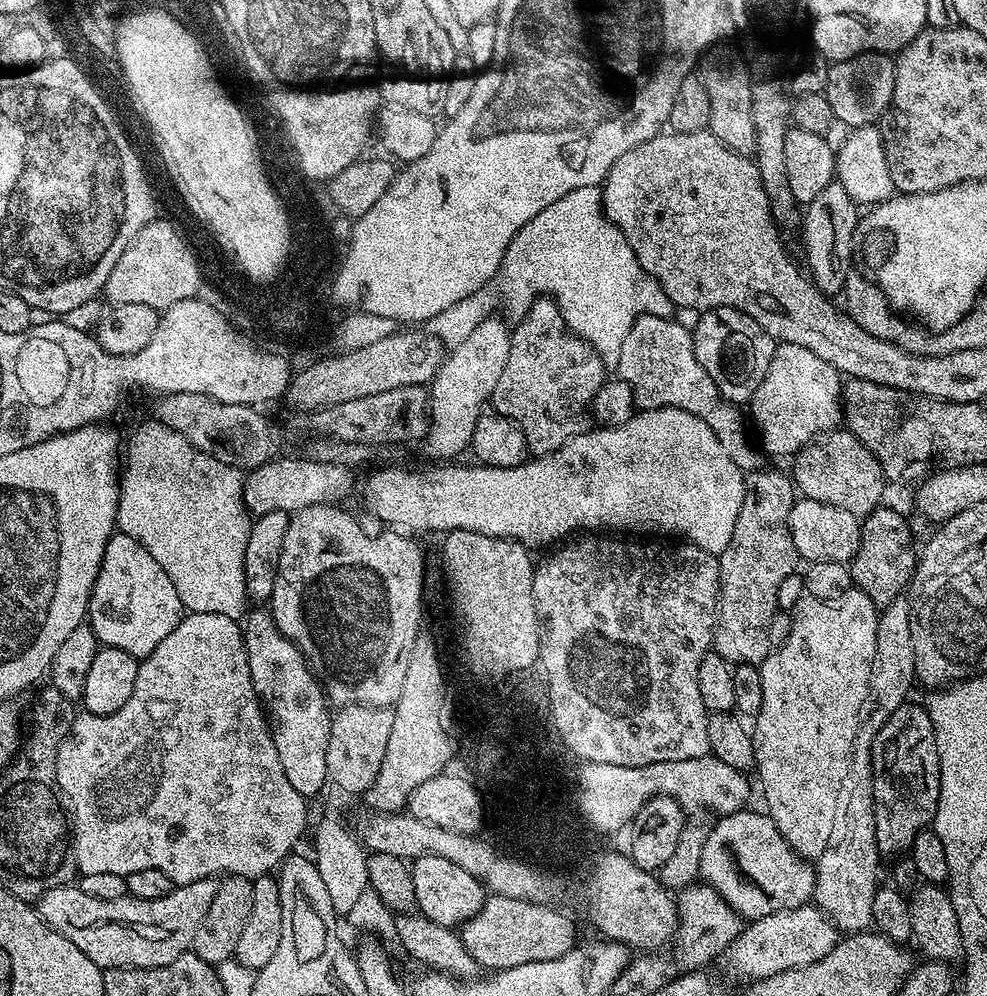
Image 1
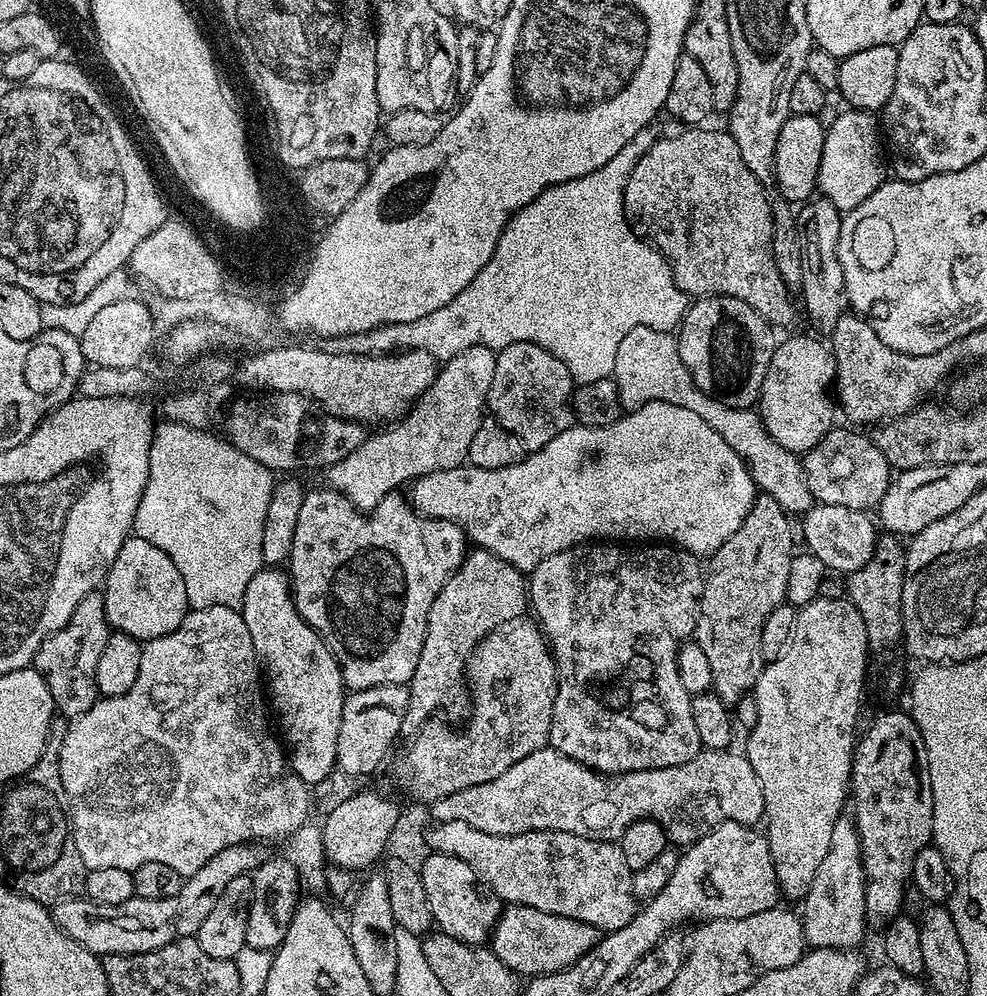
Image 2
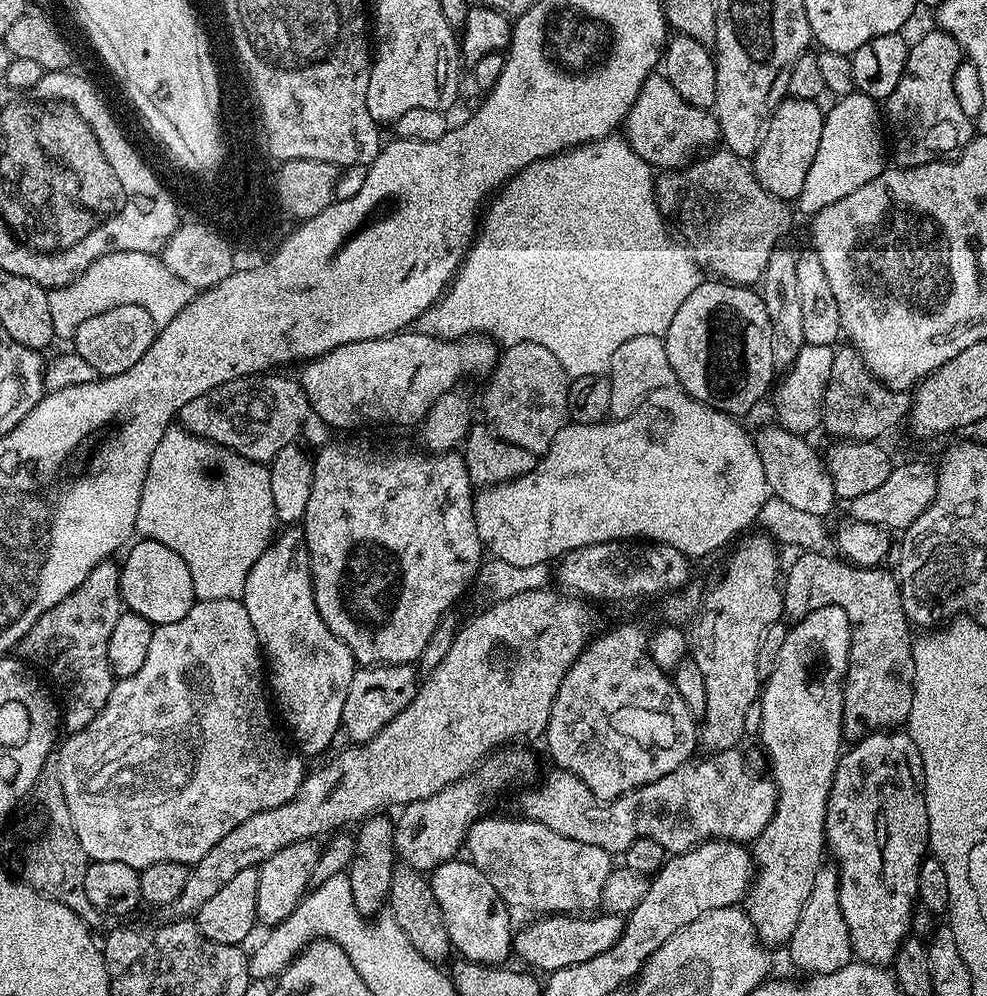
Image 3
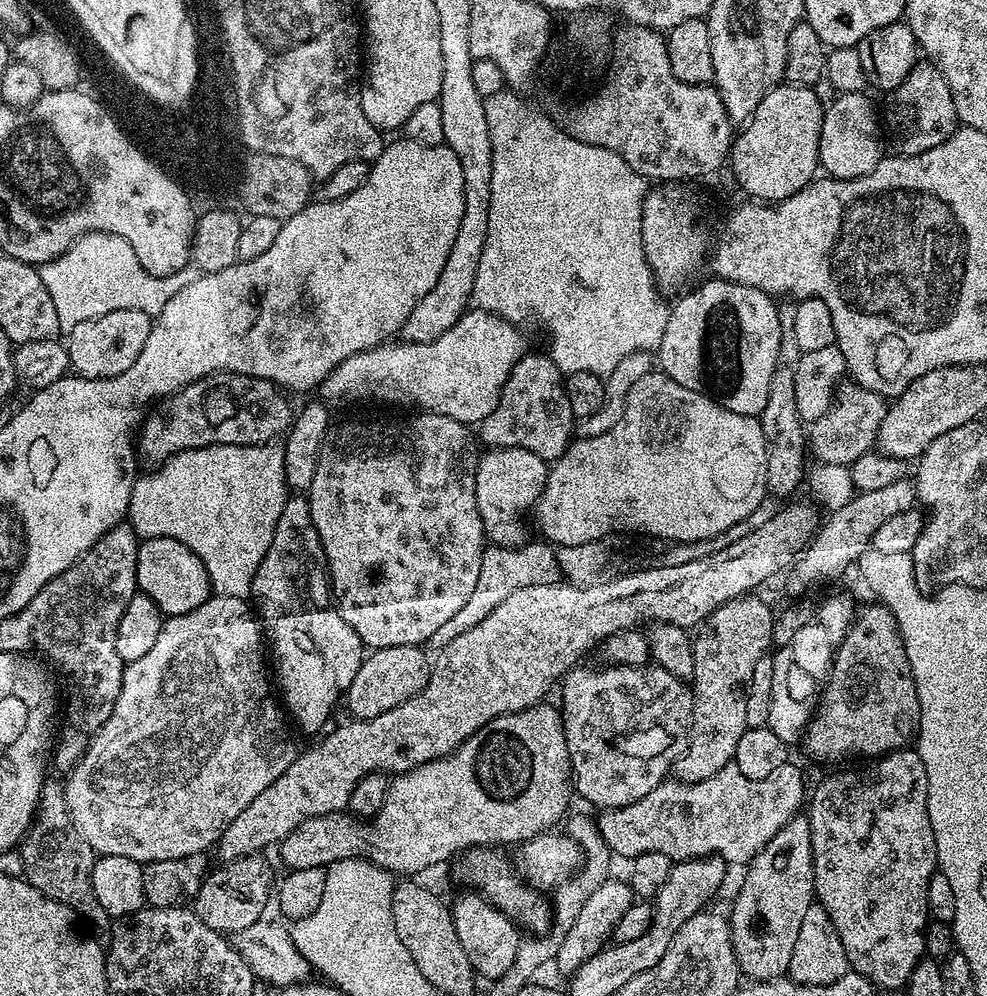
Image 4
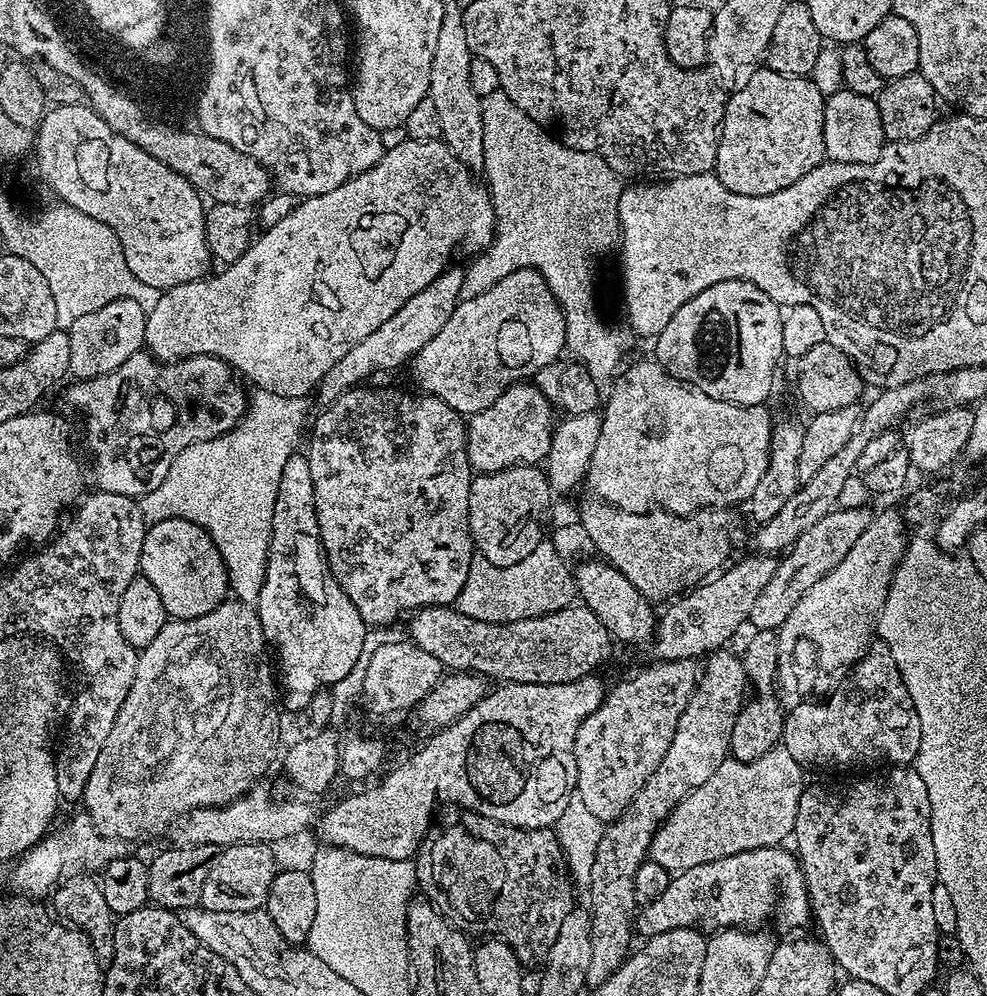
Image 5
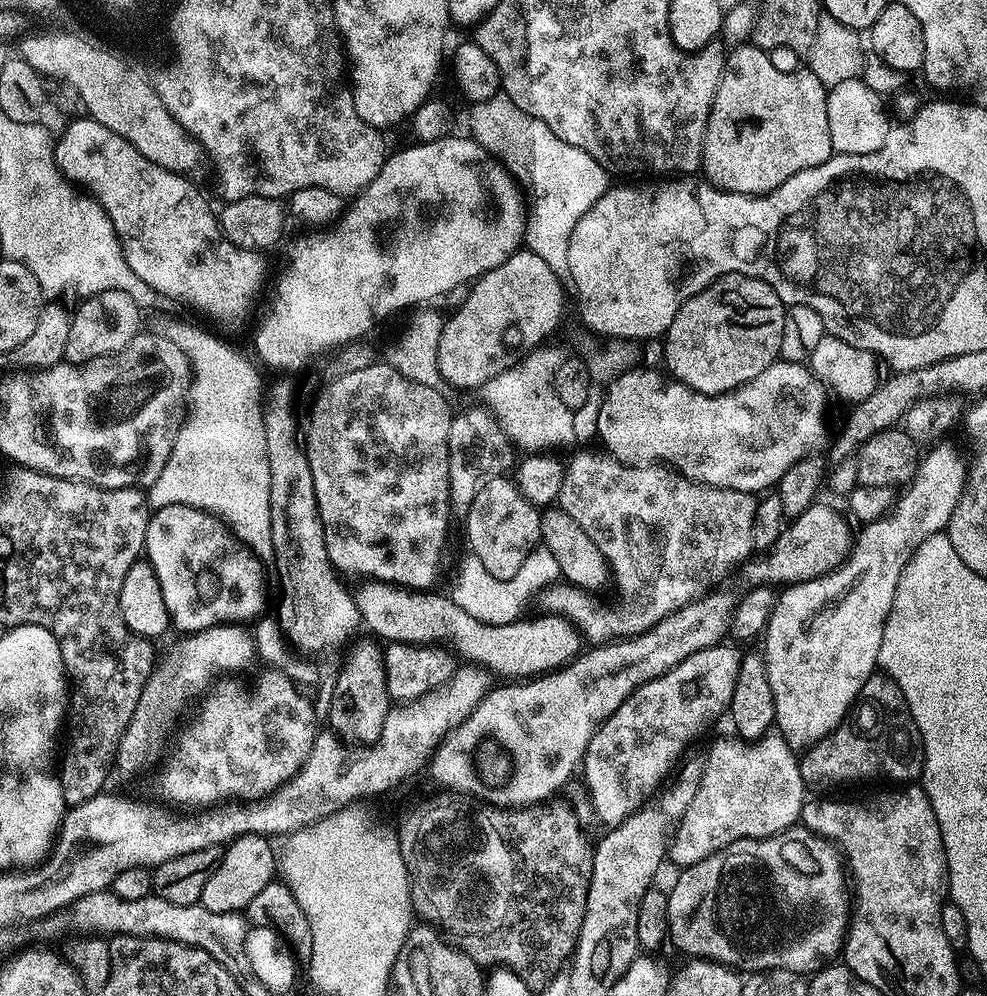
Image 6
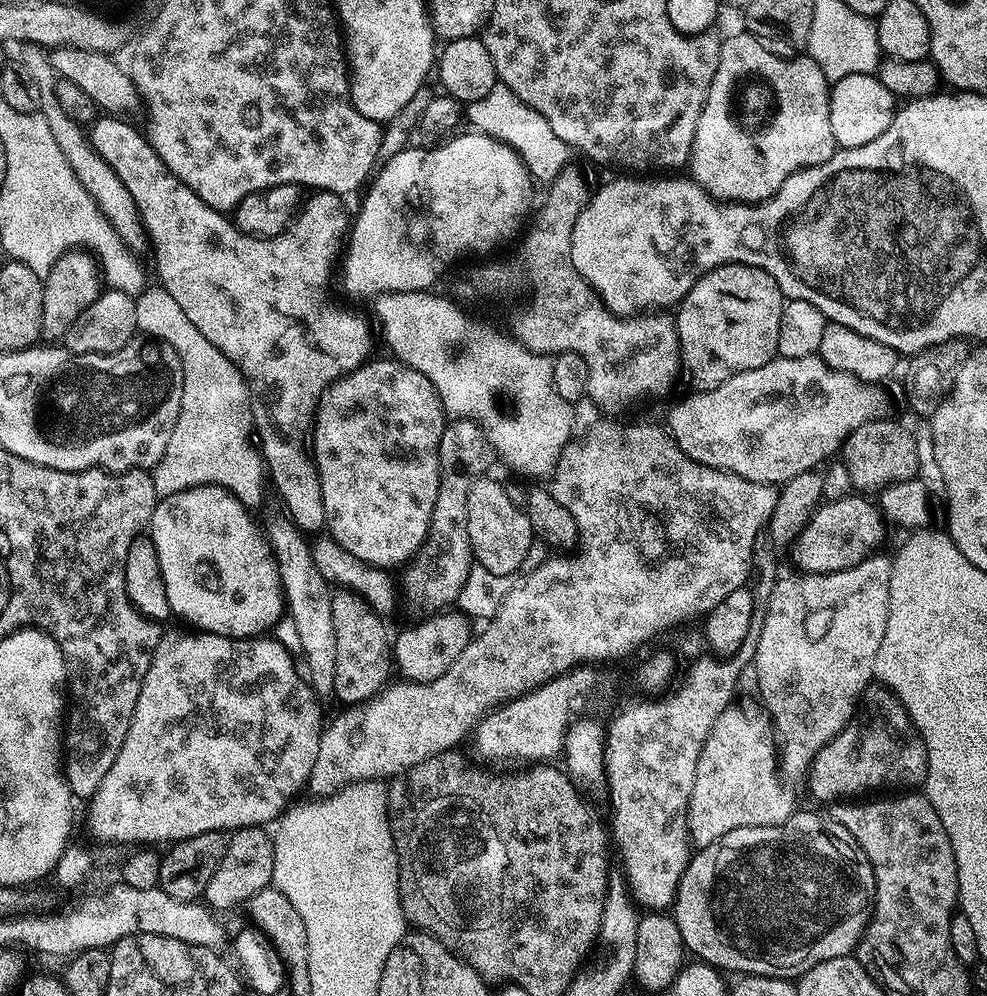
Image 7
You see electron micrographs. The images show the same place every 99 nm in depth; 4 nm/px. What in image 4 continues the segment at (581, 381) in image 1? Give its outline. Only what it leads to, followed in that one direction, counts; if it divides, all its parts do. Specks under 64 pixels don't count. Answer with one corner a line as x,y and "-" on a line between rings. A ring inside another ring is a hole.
551,355
544,356
525,356
517,362
512,371
512,377
504,384
504,389
500,392
498,402
494,406
494,410
490,410
490,414
478,426
479,439
485,440
488,446
503,446
505,448
518,448
523,446
526,450
530,450
534,454
538,454
543,460
554,462
556,459
568,449
570,441
573,439
572,424
574,425
574,417
570,410
570,398
566,398
566,390
564,382
565,373
557,368
553,362

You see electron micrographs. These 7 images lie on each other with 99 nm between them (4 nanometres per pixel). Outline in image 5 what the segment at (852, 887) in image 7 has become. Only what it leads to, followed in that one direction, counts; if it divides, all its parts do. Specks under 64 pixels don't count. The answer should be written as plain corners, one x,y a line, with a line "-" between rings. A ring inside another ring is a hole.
787,847
759,848
748,850
742,854
734,854
730,858
722,858
718,862
706,862
706,866
694,866
694,870
679,873
662,890
662,894
643,905
642,911
636,917
634,925
641,937
657,936
679,928
698,928
701,930
723,930
739,928
741,930
760,930
764,923
777,912
782,923
788,930
800,930
804,923
813,915
808,896
808,883
804,880
804,872
800,869
800,861
795,851

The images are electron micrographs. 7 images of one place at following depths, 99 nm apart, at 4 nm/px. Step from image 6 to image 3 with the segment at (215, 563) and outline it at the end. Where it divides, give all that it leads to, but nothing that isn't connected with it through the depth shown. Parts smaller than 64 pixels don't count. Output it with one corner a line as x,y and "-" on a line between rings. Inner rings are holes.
137,539
127,552
128,557
120,564
120,598
123,607
146,618
153,626
186,618
197,601
186,562
182,562
182,558
178,558
170,546
162,546
162,542
157,540

